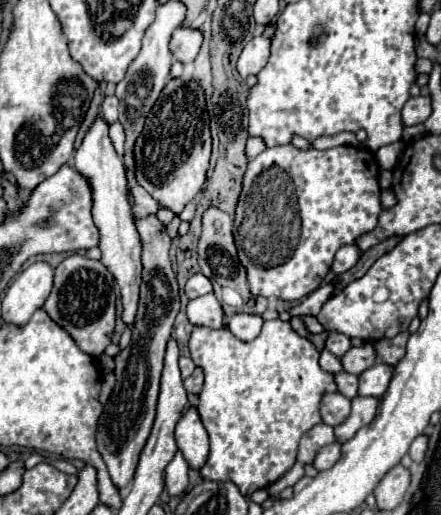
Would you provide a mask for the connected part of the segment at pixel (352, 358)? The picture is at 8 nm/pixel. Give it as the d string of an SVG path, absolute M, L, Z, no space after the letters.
M366 343L364 347L352 347L342 359L342 369L346 373L352 373L352 375L360 375L364 369L372 367L376 363L376 353L374 353L374 347L370 343Z

